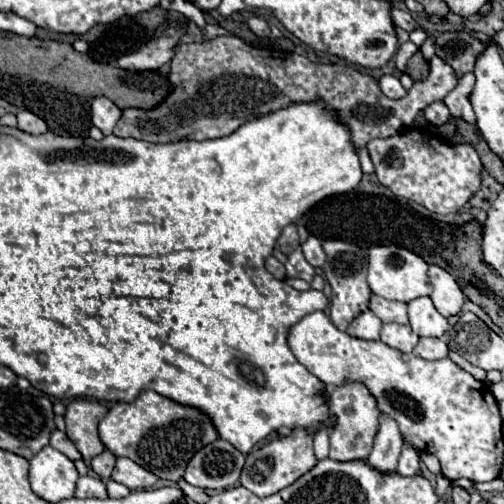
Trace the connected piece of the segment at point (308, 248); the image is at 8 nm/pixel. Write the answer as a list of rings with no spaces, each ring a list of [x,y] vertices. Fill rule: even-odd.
[[[310,236],[304,244],[302,244],[302,250],[304,250],[304,256],[306,260],[312,264],[312,266],[324,266],[326,262],[326,254],[322,250],[322,244],[316,236]]]

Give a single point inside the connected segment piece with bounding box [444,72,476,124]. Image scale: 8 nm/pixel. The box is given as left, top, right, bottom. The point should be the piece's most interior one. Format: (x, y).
(457, 100)

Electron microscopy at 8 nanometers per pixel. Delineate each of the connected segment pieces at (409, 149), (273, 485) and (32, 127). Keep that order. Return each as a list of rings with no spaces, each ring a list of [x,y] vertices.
[[[410,128],[390,138],[378,138],[368,144],[380,184],[396,196],[414,200],[436,214],[460,210],[478,190],[482,162],[470,144],[446,144],[434,134]]]
[[[296,428],[290,436],[274,438],[268,444],[264,444],[262,448],[250,452],[246,456],[246,464],[244,464],[244,470],[242,470],[242,476],[240,476],[240,484],[244,488],[248,488],[252,494],[264,498],[264,496],[276,494],[278,490],[290,486],[292,482],[296,482],[302,474],[312,470],[316,466],[316,462],[318,460],[316,460],[314,450],[312,450],[312,436],[306,430]]]
[[[23,109],[16,114],[17,117],[17,127],[28,134],[44,134],[48,130],[46,122],[42,118],[38,118],[36,114],[28,112],[28,110]]]

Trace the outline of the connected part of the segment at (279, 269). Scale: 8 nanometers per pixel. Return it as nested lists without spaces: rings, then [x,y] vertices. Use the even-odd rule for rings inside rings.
[[[268,256],[268,258],[266,258],[266,270],[268,270],[274,278],[278,278],[278,280],[284,280],[284,278],[286,278],[284,264],[278,262],[274,256]]]

